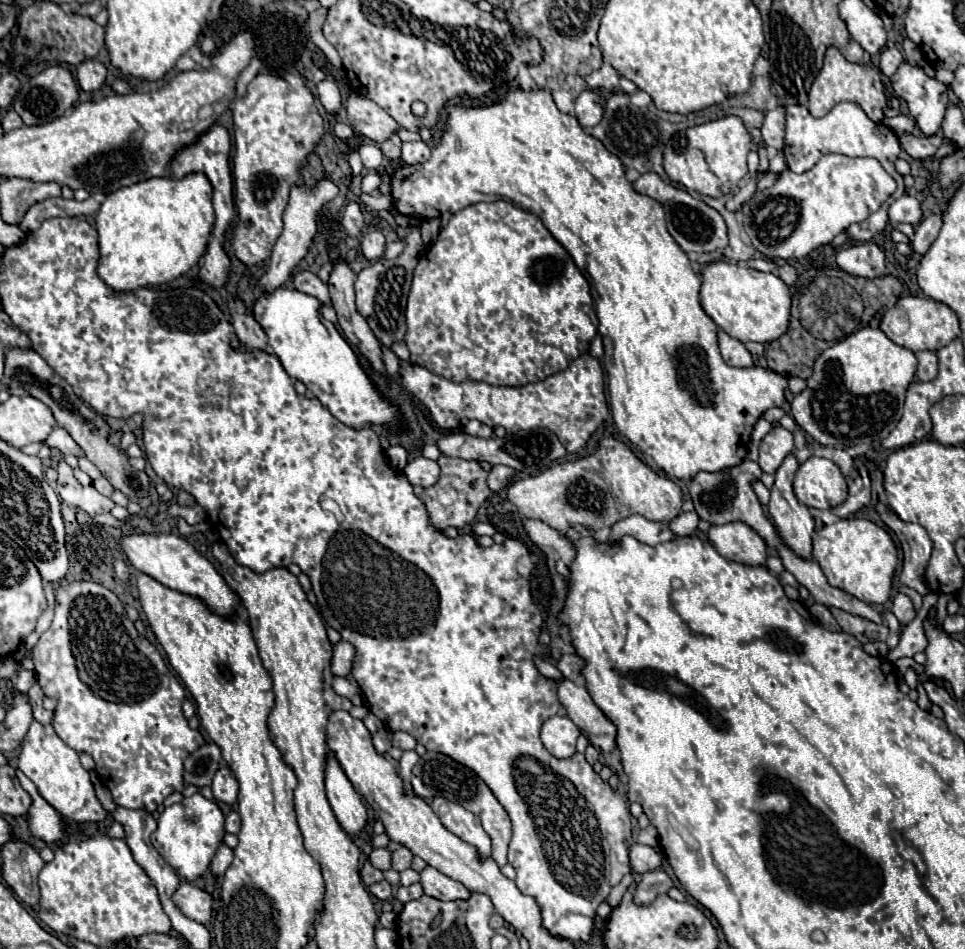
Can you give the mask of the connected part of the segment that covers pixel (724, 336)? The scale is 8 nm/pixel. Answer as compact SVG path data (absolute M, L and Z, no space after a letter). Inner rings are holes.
M721 328L717 330L717 336L719 336L719 350L721 350L721 356L723 360L729 364L729 366L739 366L739 368L745 368L745 366L753 366L753 358L749 354L749 350L735 338L731 338L727 332L723 332Z

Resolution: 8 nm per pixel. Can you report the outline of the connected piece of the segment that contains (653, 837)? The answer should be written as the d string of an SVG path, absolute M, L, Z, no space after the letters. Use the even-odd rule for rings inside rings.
M649 824L645 830L641 830L641 832L637 834L637 842L639 842L639 844L647 844L647 846L657 848L657 846L659 846L659 842L657 842L657 830Z

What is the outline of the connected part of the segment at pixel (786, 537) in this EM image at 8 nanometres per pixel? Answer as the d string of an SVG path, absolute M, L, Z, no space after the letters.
M791 454L783 460L783 464L779 466L779 470L775 472L775 484L771 488L771 500L767 504L769 508L769 516L771 520L775 520L775 530L779 534L779 538L785 542L785 546L789 550L793 550L799 558L809 560L811 558L811 536L813 536L813 518L809 514L809 508L805 504L799 504L795 494L793 494L793 476L797 472L799 464L797 458Z

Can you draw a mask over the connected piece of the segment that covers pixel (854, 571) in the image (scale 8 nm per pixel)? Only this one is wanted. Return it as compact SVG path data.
M845 518L823 526L813 542L813 558L819 562L827 582L851 596L869 602L885 604L891 594L893 574L897 568L897 546L881 526L865 518Z

